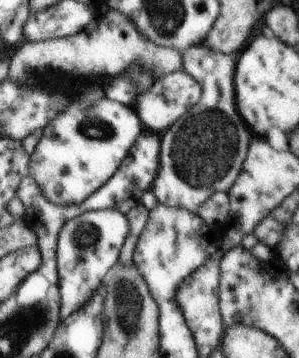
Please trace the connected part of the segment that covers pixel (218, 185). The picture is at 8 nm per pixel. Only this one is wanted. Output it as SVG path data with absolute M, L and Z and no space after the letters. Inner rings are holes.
M199 43L185 49L184 70L189 73L201 86L203 96L189 112L178 118L162 135L160 150L160 165L157 176L151 184L151 190L161 204L170 207L185 207L197 213L200 204L203 204L213 193L228 192L233 186L238 174L242 171L242 164L248 153L251 142L251 130L242 119L236 107L235 83L233 74L236 69L236 58L210 49Z

